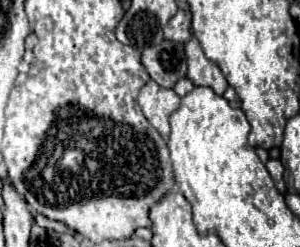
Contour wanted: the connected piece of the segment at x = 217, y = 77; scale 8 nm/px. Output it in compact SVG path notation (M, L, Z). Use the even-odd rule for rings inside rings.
M192 35L186 41L186 63L188 63L188 77L194 81L194 85L208 85L212 87L218 95L222 95L228 87L226 79L222 77L222 71L218 65L214 65L204 53L202 47L198 45L196 37Z

